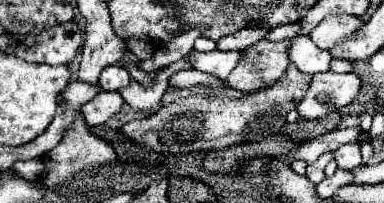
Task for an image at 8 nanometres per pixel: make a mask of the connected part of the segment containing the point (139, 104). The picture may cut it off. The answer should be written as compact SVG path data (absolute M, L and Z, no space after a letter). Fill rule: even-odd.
M184 59L168 65L158 75L158 79L154 81L152 87L142 87L136 81L130 81L128 87L120 89L118 93L122 95L122 99L136 111L146 111L146 113L154 113L162 101L162 95L168 87L168 80L174 73L181 70L188 70L191 66Z

